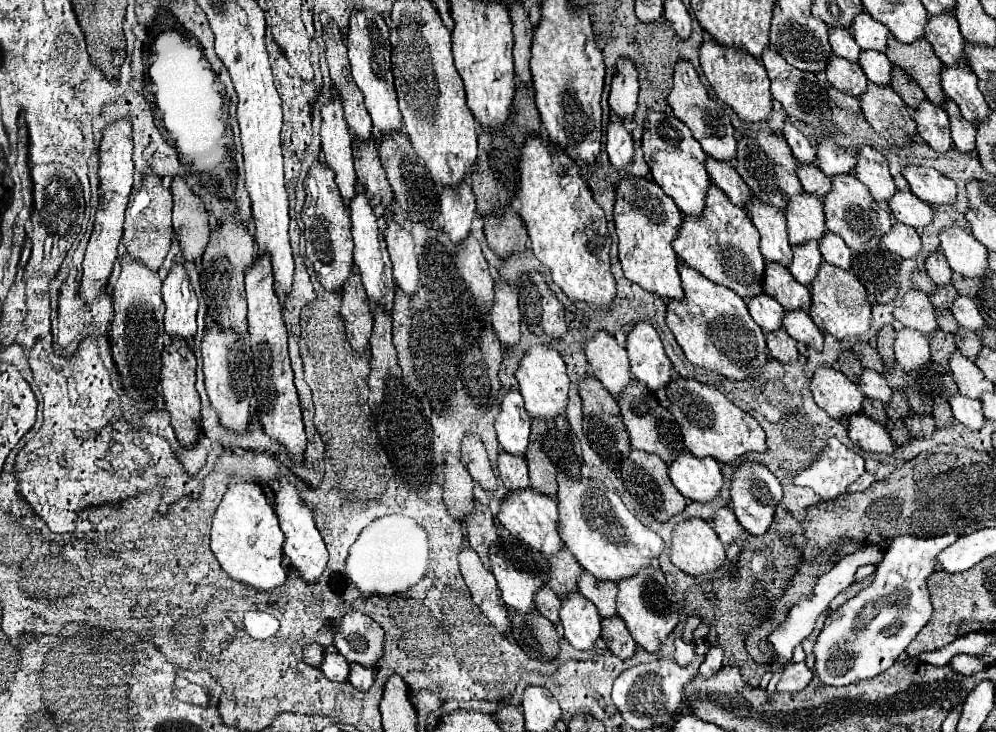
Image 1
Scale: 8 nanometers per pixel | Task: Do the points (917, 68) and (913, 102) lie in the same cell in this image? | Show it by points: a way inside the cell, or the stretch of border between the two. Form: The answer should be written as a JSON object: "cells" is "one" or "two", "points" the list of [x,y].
{"cells":"two","points":[[894,66],[901,68],[919,84],[919,87],[925,92],[927,100]]}

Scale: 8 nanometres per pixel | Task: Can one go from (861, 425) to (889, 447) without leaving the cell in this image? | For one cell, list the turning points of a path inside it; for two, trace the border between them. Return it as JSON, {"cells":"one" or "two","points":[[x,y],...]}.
{"cells":"one","points":[[875,435]]}

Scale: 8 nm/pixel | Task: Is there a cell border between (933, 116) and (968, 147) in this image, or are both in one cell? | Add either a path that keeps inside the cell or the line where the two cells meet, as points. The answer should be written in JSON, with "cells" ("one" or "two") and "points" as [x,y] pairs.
{"cells":"two","points":[[942,107],[949,116],[949,129],[951,132],[951,137],[953,138],[955,144],[955,148]]}

